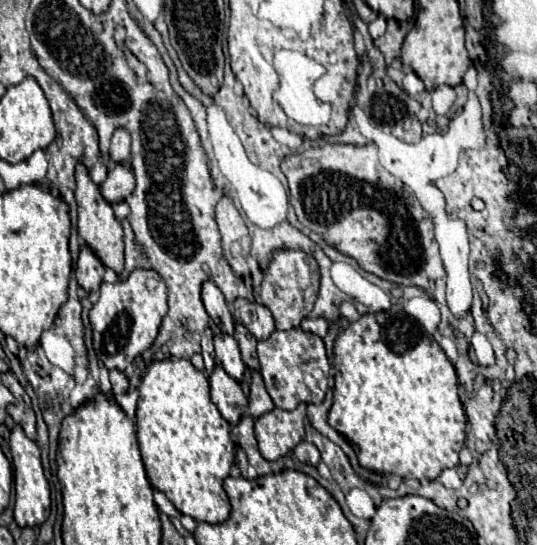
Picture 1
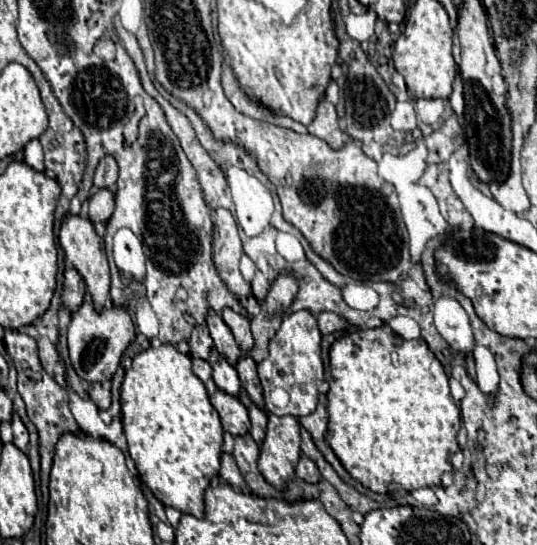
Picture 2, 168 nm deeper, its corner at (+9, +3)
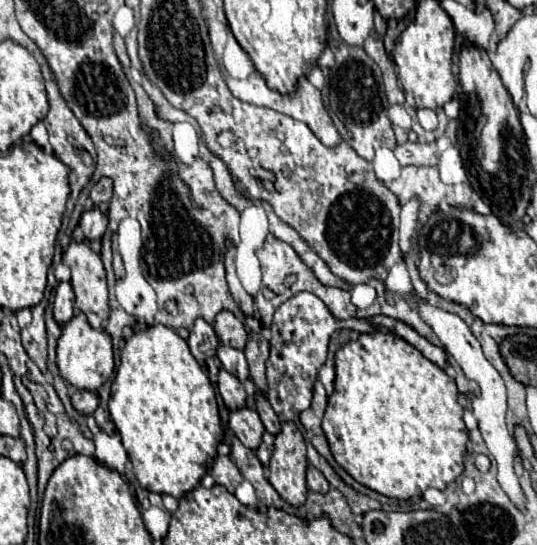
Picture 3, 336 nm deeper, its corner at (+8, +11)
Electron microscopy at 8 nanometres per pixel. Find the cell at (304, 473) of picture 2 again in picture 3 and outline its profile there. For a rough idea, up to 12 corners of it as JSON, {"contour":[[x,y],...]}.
{"contour":[[308,469],[308,485],[316,493],[328,493],[326,477]]}

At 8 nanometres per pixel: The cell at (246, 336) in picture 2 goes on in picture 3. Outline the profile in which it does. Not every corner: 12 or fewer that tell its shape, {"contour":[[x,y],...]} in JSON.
{"contour":[[230,311],[216,315],[222,345],[244,349],[246,329]]}

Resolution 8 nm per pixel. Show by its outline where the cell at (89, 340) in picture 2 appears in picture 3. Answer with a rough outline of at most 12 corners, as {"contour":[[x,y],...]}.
{"contour":[[78,313],[56,347],[68,387],[96,391],[114,371],[110,337]]}

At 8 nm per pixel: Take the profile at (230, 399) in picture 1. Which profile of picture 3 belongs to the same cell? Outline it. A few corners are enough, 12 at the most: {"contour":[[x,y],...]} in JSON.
{"contour":[[236,409],[228,427],[240,443],[256,451],[264,425],[256,411]]}

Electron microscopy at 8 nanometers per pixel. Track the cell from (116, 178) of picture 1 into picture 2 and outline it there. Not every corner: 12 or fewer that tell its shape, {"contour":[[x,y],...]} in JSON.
{"contour":[[97,189],[89,199],[89,219],[107,221],[115,193]]}

